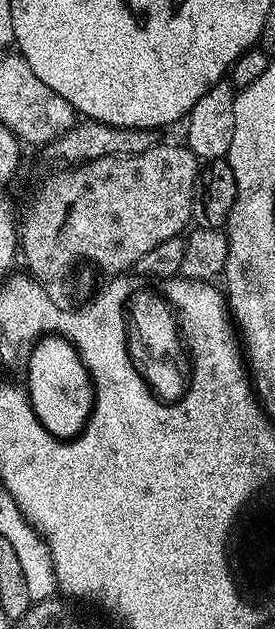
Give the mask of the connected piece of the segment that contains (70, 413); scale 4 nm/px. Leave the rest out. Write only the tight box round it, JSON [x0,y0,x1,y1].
[26,335,94,440]

